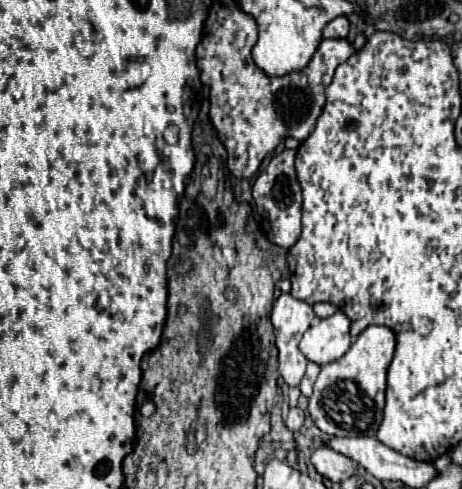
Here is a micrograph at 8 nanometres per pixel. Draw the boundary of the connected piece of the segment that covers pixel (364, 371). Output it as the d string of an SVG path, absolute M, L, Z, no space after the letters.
M370 325L356 337L348 353L344 353L332 363L322 365L308 405L308 413L320 431L336 437L376 435L382 421L386 371L394 357L394 347L396 335L392 329L384 325Z

